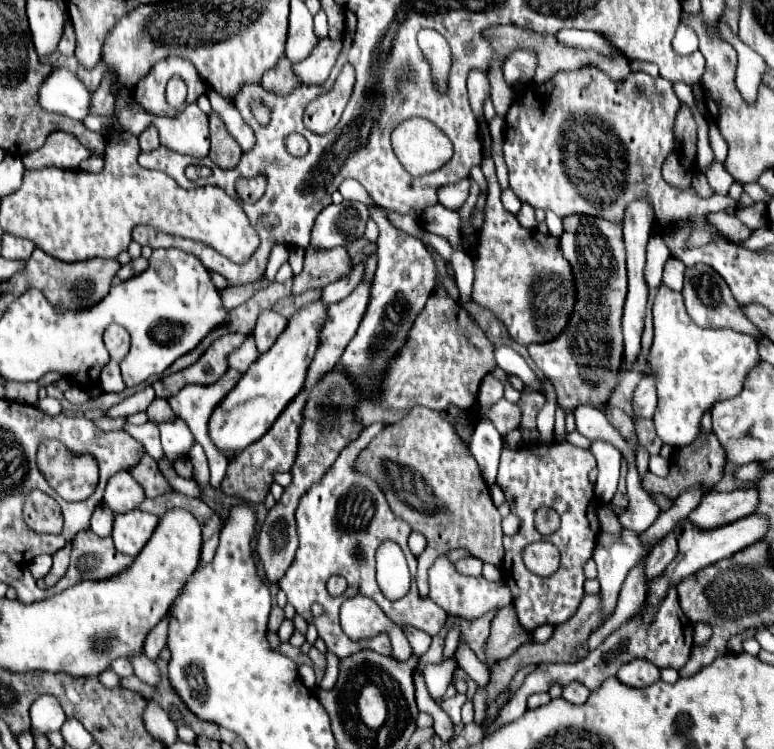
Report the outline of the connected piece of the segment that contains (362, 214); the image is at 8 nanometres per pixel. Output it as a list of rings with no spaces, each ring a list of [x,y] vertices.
[[[343,200],[341,204],[331,204],[323,208],[311,228],[311,242],[317,250],[329,250],[343,246],[349,240],[357,240],[365,232],[369,220],[369,210],[361,202]]]

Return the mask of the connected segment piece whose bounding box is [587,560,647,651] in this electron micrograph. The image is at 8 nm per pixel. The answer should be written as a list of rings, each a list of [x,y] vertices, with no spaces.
[[[641,560],[627,574],[627,578],[621,586],[615,614],[603,626],[592,632],[588,638],[589,651],[597,648],[607,638],[607,634],[615,632],[621,626],[621,622],[627,622],[627,618],[633,618],[641,610],[641,606],[645,602],[645,590],[647,590],[647,578],[643,578],[643,560]]]

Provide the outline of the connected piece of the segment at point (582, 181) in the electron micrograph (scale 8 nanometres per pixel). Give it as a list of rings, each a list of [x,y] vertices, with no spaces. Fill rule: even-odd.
[[[585,68],[577,72],[559,72],[545,86],[531,84],[515,98],[507,114],[503,154],[505,160],[509,160],[509,186],[519,200],[529,202],[533,208],[553,210],[559,218],[569,214],[591,214],[611,222],[623,222],[625,206],[637,196],[647,196],[655,206],[655,226],[659,230],[667,230],[677,220],[693,214],[705,216],[707,212],[739,208],[741,202],[731,196],[713,194],[711,198],[699,198],[693,188],[683,192],[663,180],[661,164],[667,154],[675,150],[673,120],[679,106],[681,102],[671,82],[653,78],[645,72],[633,72],[623,82],[613,82],[599,68]]]

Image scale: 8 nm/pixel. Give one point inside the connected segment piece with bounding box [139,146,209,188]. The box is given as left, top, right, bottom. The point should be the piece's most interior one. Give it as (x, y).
(172, 163)

